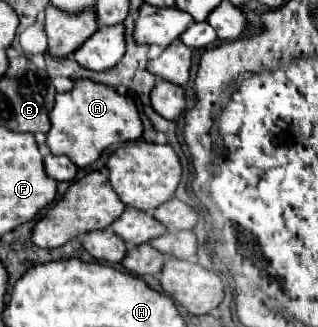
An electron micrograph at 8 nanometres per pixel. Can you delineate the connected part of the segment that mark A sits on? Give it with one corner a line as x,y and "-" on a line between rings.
90,79
76,81
72,91
56,97
50,121
52,129
46,139
50,151
54,155
68,155
78,167
92,165
110,145
138,141
144,131
138,107
130,95
120,95
114,87
100,85

